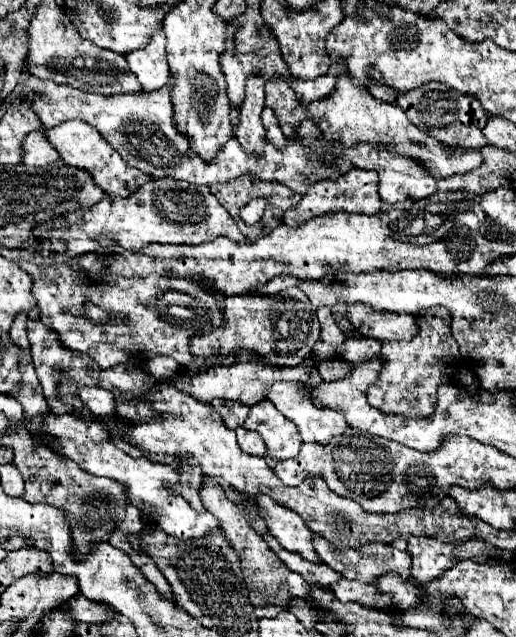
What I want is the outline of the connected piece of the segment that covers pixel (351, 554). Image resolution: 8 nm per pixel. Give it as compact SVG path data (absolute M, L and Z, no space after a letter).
M320 535L314 537L314 547L320 555L320 559L330 565L334 571L338 571L342 577L346 579L356 579L362 583L374 583L374 579L386 575L386 573L396 573L400 575L404 581L410 579L410 553L408 551L398 551L392 545L380 545L380 543L370 543L362 549L344 549L338 551L334 549L326 539L322 539Z

